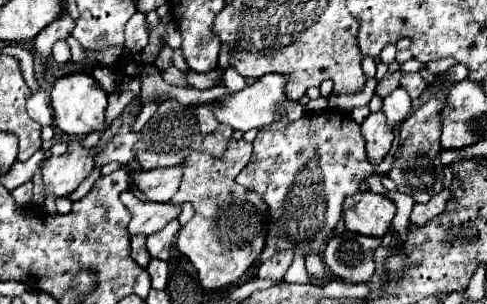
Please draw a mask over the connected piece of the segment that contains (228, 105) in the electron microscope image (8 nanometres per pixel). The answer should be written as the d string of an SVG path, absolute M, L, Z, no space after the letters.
M274 72L274 74L264 74L254 84L250 84L244 90L232 94L230 98L224 98L222 100L222 108L218 108L218 120L222 124L228 124L234 130L242 130L242 132L248 132L252 128L262 130L262 128L270 128L276 120L280 120L280 114L276 112L278 108L284 108L284 116L282 118L286 118L290 122L302 118L304 110L306 110L300 102L294 102L294 100L290 100L286 96L286 76Z

